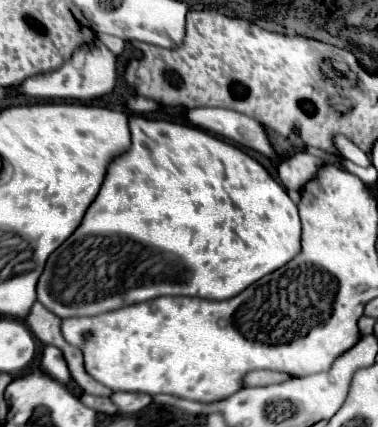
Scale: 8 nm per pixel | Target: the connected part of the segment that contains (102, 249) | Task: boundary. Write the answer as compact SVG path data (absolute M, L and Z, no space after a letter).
M132 116L130 132L130 150L110 162L104 184L86 210L80 226L50 254L36 288L40 304L36 302L26 316L26 326L34 336L38 336L40 342L58 346L68 364L82 364L82 350L62 340L60 318L96 316L158 296L226 300L288 264L300 250L302 222L298 206L266 168L246 152L198 128L164 120Z

